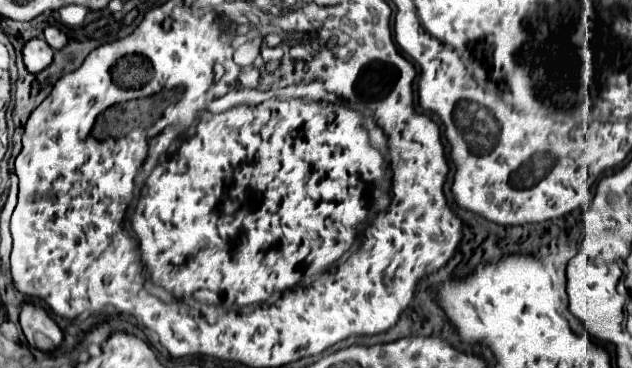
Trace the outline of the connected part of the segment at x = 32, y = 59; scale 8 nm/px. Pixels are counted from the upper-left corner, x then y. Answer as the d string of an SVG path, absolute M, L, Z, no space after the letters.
M32 38L22 48L22 62L30 74L42 72L52 62L52 56L54 50L42 38Z

